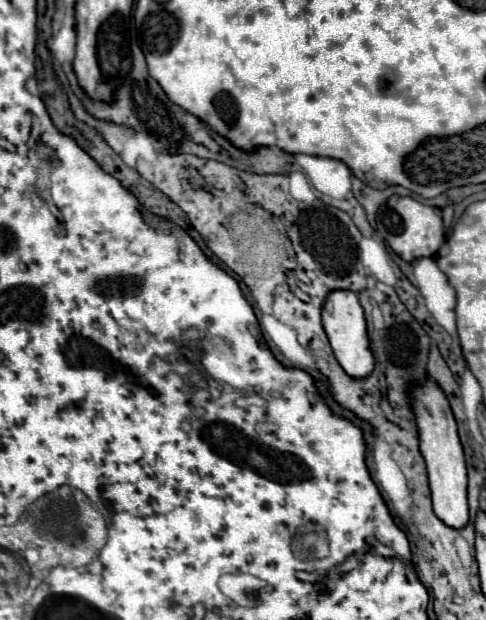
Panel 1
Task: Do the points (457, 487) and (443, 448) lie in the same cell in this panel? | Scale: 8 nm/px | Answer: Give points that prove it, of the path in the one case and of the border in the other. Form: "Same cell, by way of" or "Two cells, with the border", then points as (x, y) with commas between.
Same cell, by way of (449, 468)

